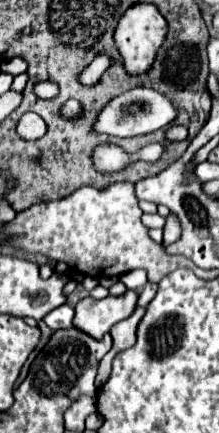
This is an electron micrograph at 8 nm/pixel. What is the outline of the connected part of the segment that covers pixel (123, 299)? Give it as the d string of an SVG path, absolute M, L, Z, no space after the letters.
M129 289L119 297L107 295L105 299L85 297L75 305L75 319L73 325L95 339L101 339L115 323L127 319L135 305L139 293Z

